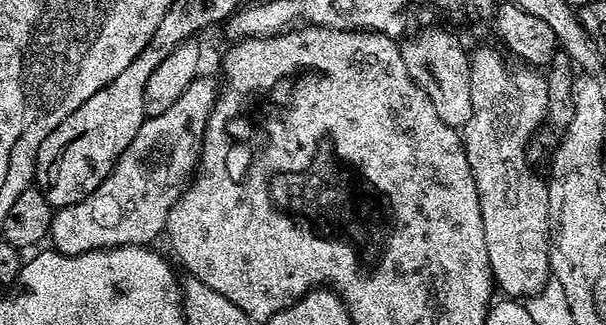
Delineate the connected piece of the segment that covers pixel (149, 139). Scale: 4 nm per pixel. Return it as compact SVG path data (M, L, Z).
M200 74L164 114L147 116L108 178L80 202L55 211L48 237L49 243L54 243L53 251L75 256L133 244L153 245L153 240L165 233L168 214L198 167L202 135L218 93L213 78Z

